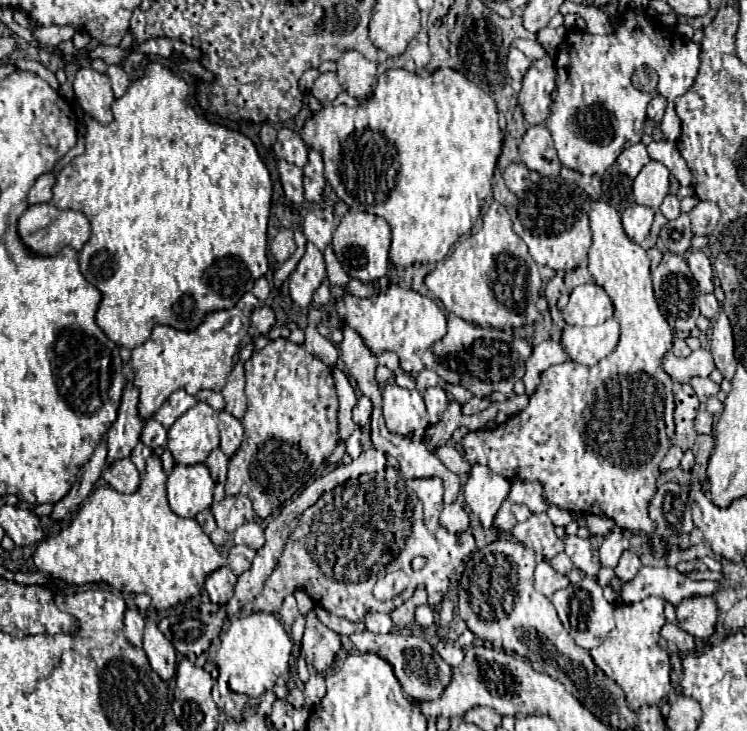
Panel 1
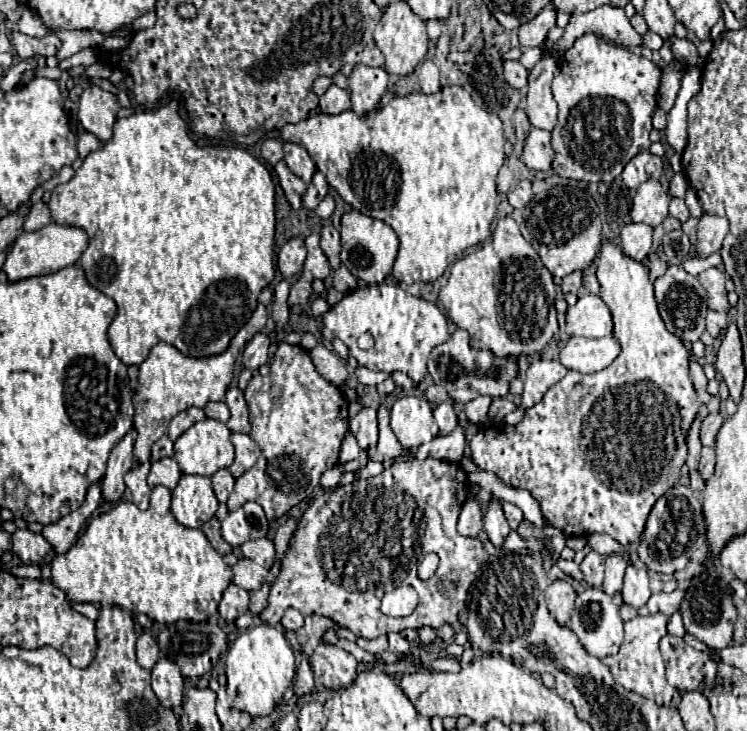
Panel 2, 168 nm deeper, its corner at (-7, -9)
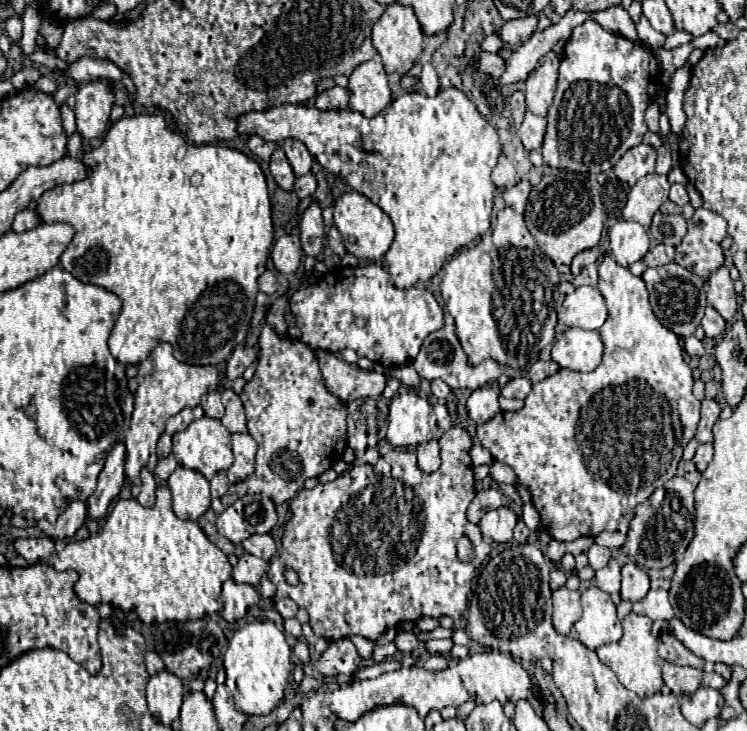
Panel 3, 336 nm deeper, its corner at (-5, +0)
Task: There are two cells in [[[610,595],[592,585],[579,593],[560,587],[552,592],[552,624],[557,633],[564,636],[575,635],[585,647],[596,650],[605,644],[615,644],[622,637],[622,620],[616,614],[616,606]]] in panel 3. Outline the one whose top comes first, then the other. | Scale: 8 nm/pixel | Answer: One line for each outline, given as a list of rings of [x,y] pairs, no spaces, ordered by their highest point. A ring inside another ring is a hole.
[[[592,585],[580,593],[582,615],[574,623],[573,635],[581,641],[585,647],[596,650],[605,644],[615,644],[622,637],[622,620],[616,614],[616,606],[611,601],[610,595]]]
[[[564,586],[552,592],[552,624],[557,633],[572,636],[574,623],[581,615],[582,604],[579,591],[571,591]]]

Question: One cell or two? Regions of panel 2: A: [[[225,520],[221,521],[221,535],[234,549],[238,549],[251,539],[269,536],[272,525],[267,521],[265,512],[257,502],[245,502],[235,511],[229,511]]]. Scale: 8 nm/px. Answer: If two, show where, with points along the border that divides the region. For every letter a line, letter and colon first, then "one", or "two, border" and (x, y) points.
A: one

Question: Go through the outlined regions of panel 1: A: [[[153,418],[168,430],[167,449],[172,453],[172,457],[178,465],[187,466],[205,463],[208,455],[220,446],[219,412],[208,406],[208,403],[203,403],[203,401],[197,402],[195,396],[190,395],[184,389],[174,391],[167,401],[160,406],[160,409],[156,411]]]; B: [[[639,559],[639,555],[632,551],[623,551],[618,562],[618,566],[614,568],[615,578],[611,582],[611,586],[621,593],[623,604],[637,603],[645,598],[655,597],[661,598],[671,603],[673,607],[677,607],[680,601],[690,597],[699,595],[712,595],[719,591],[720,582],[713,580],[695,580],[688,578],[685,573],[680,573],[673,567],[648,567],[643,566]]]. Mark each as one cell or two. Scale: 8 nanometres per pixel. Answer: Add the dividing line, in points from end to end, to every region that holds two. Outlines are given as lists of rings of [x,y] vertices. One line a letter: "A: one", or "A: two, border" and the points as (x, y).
A: two, border (197, 402), (181, 415), (166, 429)
B: two, border (643, 566), (630, 581), (621, 582), (615, 578)

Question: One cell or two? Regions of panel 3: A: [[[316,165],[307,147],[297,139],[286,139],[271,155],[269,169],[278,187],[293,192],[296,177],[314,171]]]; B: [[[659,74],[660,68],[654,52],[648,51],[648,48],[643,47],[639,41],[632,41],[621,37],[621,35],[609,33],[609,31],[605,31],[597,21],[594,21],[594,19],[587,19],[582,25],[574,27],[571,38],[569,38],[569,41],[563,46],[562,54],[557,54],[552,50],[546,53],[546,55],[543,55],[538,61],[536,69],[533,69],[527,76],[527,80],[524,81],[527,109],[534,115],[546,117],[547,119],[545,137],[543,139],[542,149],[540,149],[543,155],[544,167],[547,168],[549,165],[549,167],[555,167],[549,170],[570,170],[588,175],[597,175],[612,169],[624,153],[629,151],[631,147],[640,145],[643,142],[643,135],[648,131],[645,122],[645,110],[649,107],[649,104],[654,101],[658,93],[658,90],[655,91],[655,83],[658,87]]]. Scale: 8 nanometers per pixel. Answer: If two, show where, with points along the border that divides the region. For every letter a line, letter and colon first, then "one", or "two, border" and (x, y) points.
A: two, border (282, 146), (282, 151), (296, 176)
B: two, border (561, 55), (554, 95), (548, 106), (546, 116)

